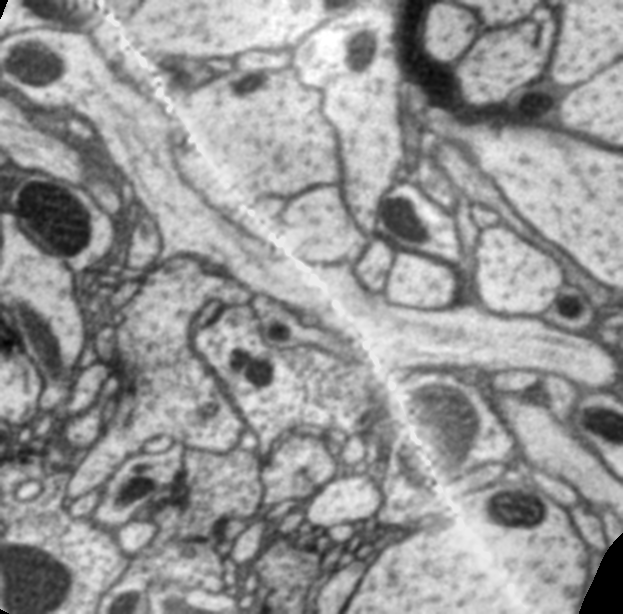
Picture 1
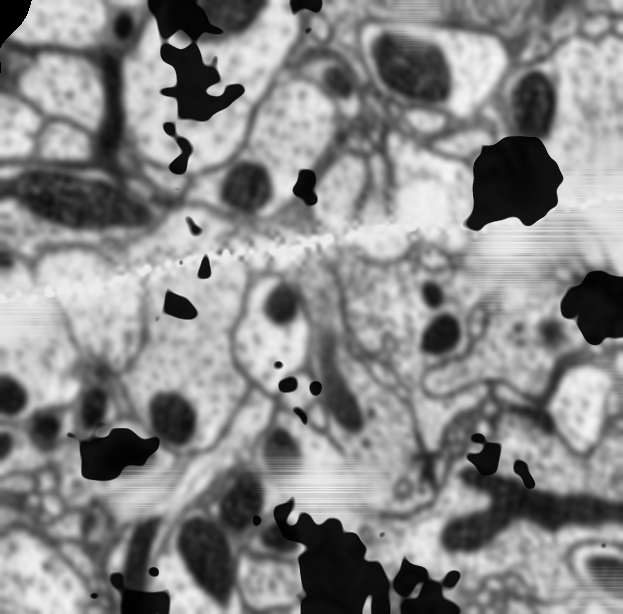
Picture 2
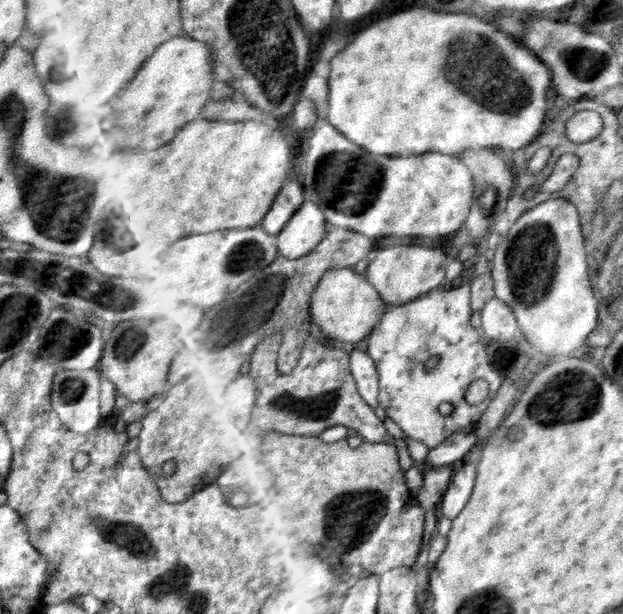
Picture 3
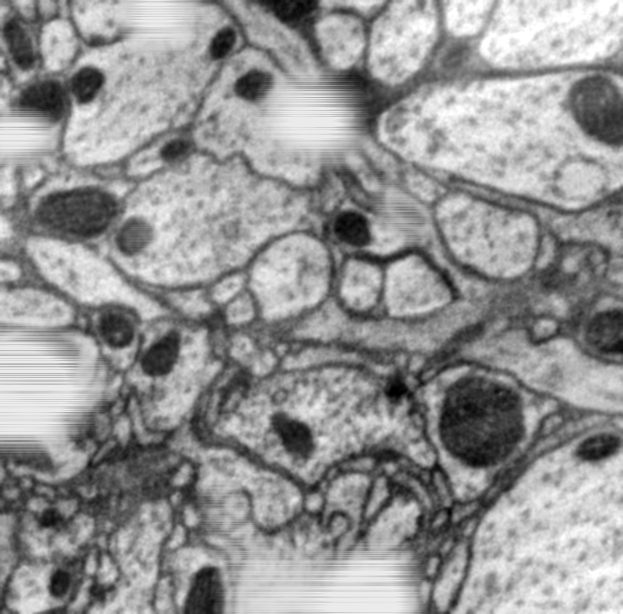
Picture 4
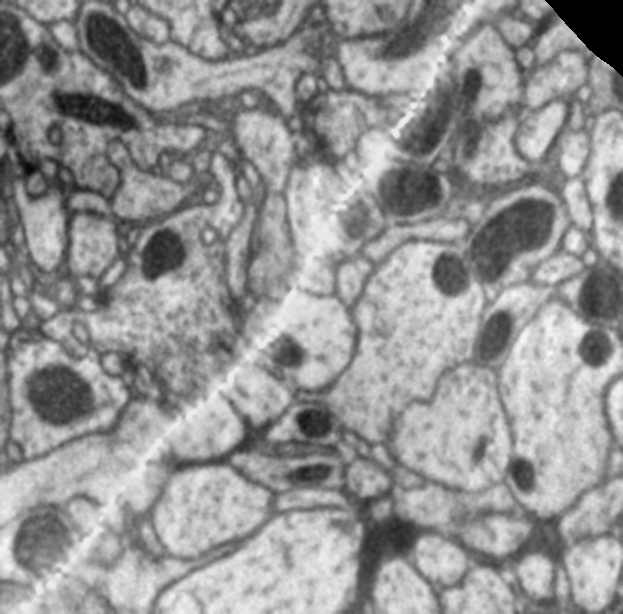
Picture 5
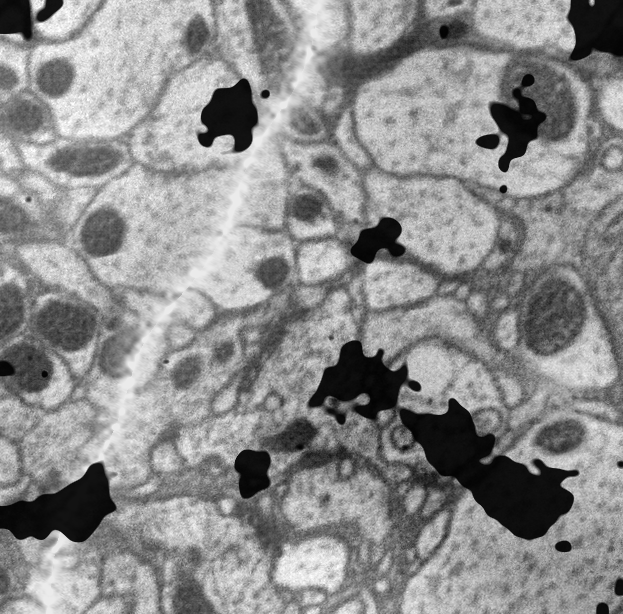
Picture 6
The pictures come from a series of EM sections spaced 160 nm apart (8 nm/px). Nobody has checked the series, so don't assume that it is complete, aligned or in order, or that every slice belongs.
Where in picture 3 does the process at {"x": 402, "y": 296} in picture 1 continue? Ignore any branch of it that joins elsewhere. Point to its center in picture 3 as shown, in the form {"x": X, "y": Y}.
{"x": 403, "y": 274}

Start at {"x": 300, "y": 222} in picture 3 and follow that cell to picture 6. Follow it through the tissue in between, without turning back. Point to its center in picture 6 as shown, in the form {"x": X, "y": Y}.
{"x": 320, "y": 262}

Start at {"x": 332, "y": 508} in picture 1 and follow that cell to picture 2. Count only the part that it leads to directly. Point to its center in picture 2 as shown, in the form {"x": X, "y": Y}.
{"x": 577, "y": 405}

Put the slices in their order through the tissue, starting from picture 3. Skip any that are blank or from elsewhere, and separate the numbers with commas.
3, 2, 6, 5, 4, 1

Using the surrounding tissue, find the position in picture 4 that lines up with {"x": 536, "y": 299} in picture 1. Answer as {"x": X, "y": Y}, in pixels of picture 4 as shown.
{"x": 525, "y": 252}

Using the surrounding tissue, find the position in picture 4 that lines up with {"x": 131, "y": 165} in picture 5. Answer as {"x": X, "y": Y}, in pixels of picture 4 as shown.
{"x": 265, "y": 534}

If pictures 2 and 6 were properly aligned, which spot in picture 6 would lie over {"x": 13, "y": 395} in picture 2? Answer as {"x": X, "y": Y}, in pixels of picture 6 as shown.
{"x": 64, "y": 75}

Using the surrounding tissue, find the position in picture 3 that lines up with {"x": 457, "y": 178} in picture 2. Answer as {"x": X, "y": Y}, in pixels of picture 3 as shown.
{"x": 465, "y": 366}

